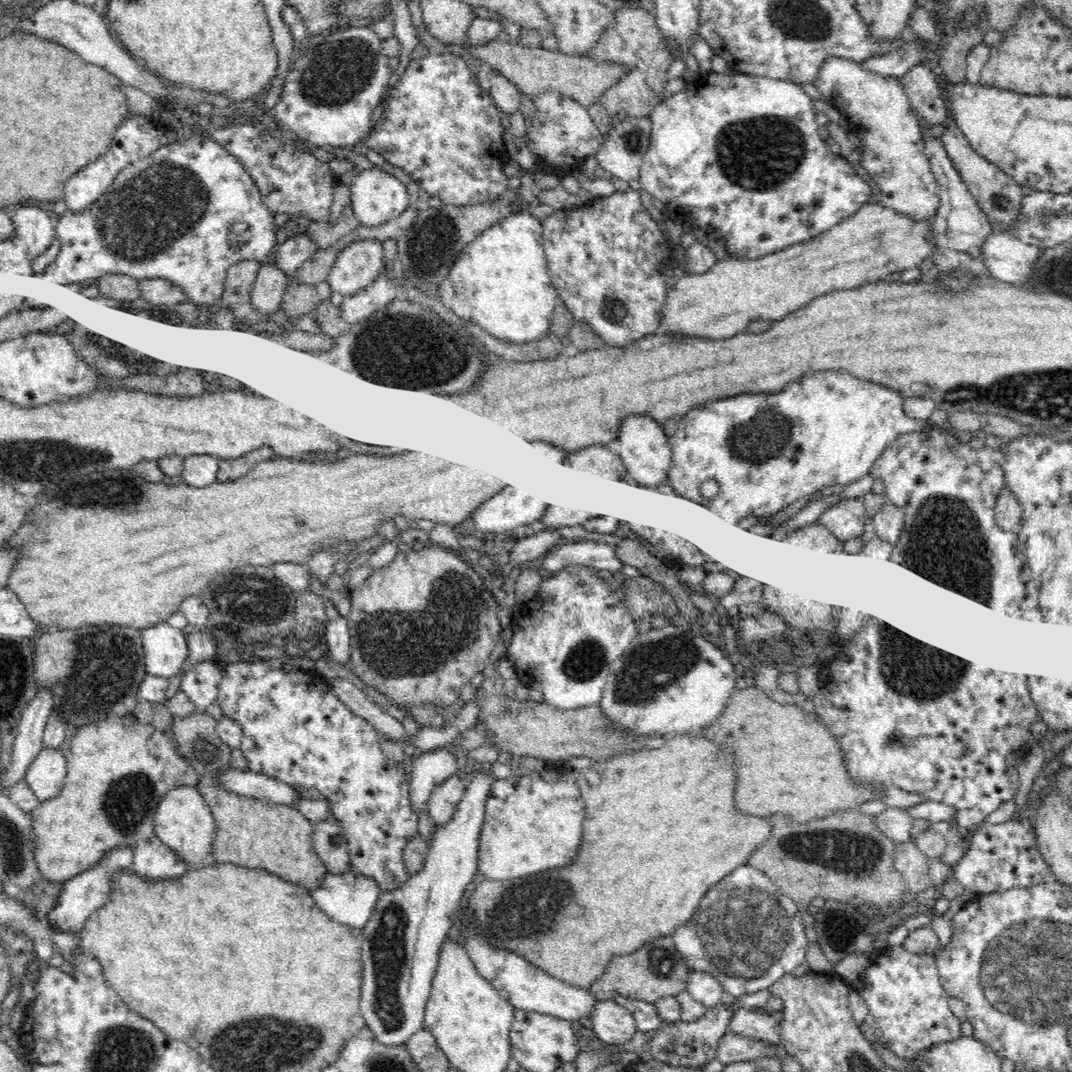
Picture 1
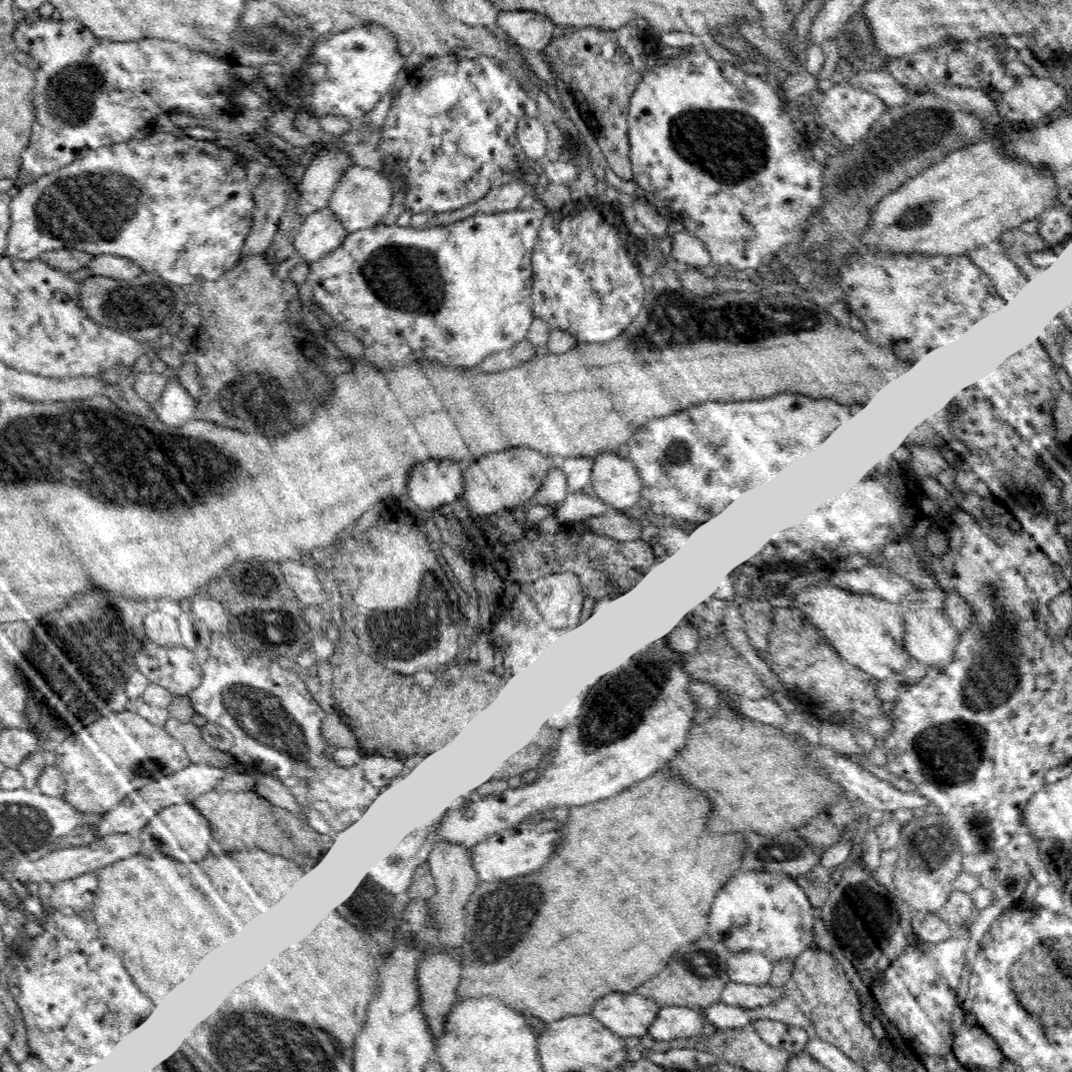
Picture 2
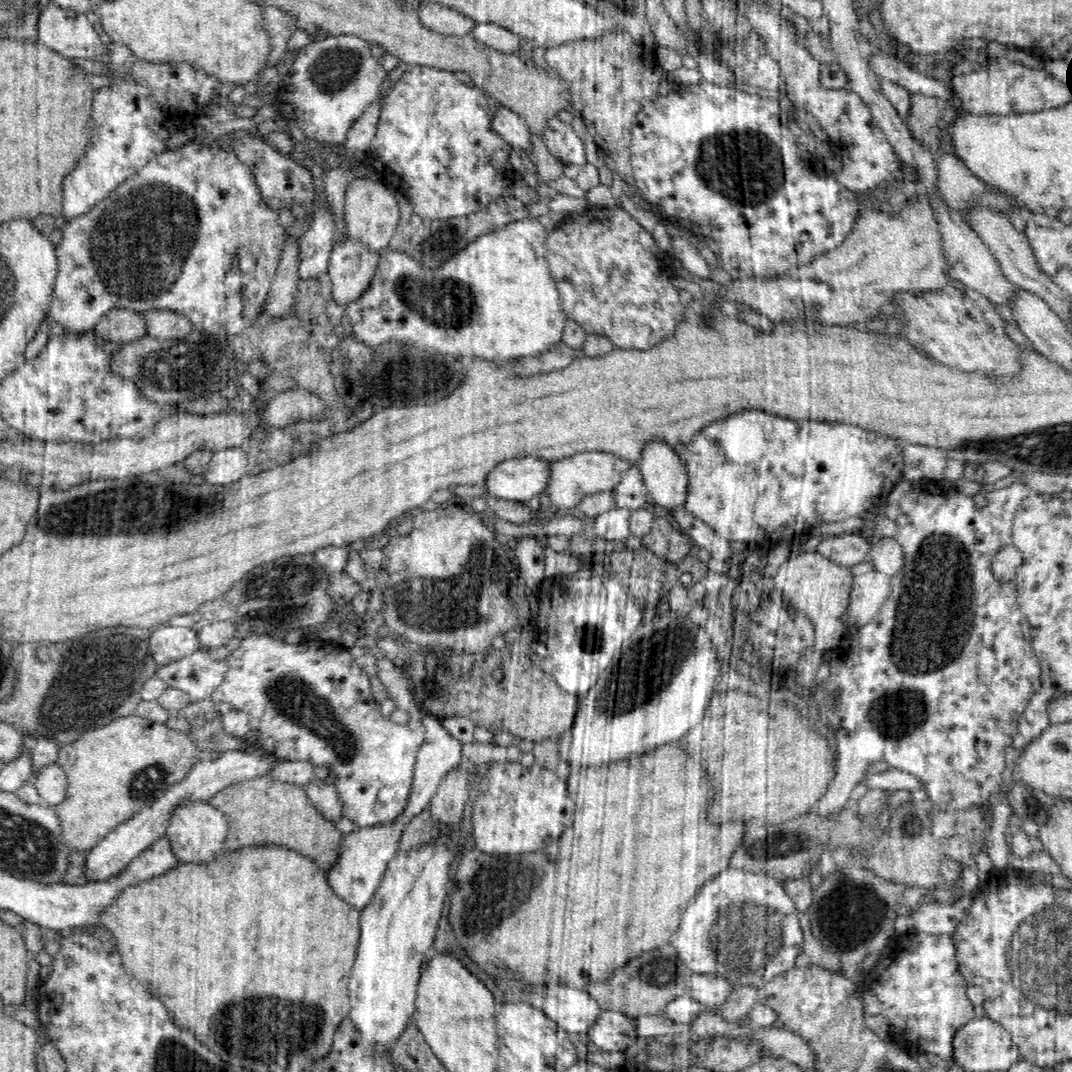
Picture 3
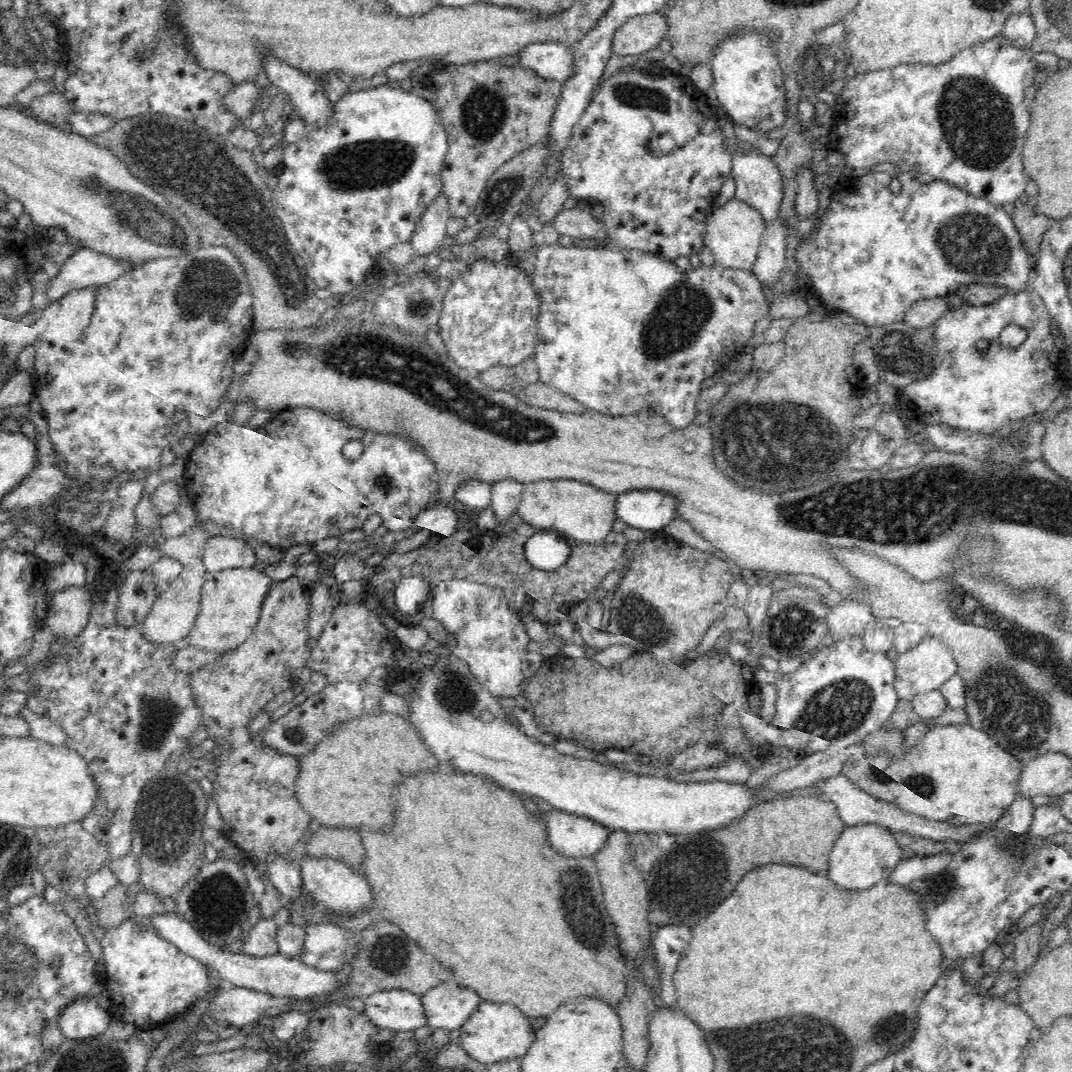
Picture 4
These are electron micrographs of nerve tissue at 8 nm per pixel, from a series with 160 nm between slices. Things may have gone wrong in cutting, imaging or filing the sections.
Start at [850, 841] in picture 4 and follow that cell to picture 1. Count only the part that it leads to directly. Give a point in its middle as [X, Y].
[184, 822]

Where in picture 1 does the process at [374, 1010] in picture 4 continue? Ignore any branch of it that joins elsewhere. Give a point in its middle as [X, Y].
[614, 1025]

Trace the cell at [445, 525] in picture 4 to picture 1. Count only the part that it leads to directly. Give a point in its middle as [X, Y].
[645, 450]

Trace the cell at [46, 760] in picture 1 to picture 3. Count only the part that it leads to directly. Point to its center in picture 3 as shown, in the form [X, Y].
[52, 784]

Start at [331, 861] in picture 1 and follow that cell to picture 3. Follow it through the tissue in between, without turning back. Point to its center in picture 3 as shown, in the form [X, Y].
[325, 797]

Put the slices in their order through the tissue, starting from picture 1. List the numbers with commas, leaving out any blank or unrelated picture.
1, 3, 2, 4

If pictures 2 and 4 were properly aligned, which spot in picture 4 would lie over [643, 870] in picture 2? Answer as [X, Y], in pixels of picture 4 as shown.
[434, 852]

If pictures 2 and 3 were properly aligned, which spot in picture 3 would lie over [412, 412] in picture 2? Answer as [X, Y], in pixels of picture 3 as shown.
[465, 425]

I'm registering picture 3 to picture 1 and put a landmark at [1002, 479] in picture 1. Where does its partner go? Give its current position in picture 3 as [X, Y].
[1004, 519]

